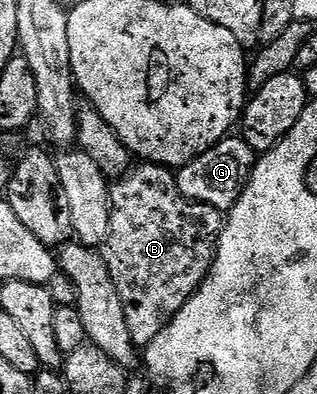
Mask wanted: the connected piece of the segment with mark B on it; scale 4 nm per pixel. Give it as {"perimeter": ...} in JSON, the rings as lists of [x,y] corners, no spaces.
{"perimeter":[[[137,163],[111,185],[110,195],[110,230],[102,245],[102,255],[114,282],[114,290],[118,292],[122,314],[126,316],[126,330],[130,332],[137,349],[143,350],[150,342],[154,342],[154,338],[158,338],[158,334],[162,334],[174,314],[186,306],[188,299],[207,278],[216,256],[216,241],[220,239],[225,217],[214,206],[187,200],[180,193],[176,172],[165,168],[163,164]]]}

